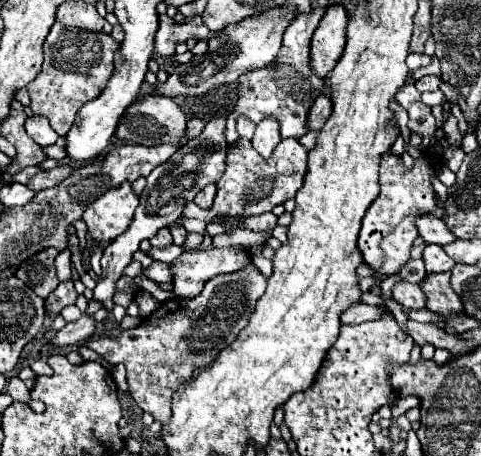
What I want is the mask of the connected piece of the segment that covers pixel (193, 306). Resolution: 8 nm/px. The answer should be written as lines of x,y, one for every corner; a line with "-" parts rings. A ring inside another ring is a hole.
249,262
237,272
211,278
195,298
171,298
161,302
159,308
143,318
137,328
123,330
115,338
93,338
87,342
87,348
99,352
111,364
125,364
127,386
135,404
149,412
157,422
167,424
171,420
171,396
183,380
191,378
195,368
211,364
211,360
235,340
235,336
247,326
265,288
267,278
253,262

